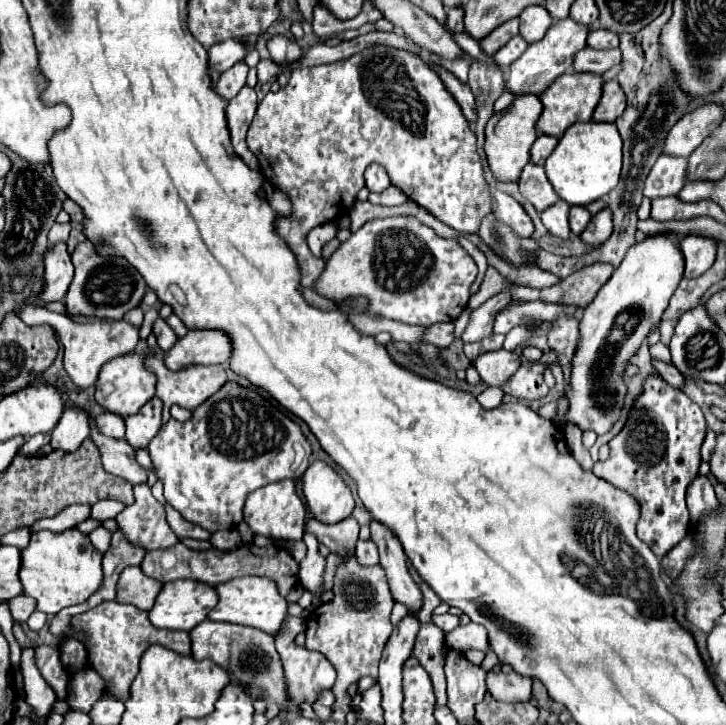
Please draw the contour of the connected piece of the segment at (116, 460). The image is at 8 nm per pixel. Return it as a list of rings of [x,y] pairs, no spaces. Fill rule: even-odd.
[[[91,416],[91,434],[89,436],[95,442],[95,446],[99,448],[103,468],[107,472],[111,472],[115,476],[123,476],[131,484],[139,484],[139,482],[147,480],[145,470],[135,460],[135,448],[131,448],[131,444],[127,444],[125,440],[101,436],[99,428],[95,428],[93,416]]]

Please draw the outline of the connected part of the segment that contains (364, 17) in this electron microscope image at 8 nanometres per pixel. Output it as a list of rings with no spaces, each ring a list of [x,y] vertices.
[[[318,2],[313,11],[313,32],[315,35],[320,37],[330,37],[333,34],[337,34],[348,29],[357,29],[366,23],[375,23],[376,21],[383,18],[383,14],[373,9],[370,13],[365,14],[361,12],[355,18],[342,21],[332,17],[327,10],[321,6]]]

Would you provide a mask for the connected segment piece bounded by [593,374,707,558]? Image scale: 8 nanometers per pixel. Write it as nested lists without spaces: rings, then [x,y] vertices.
[[[649,374],[643,382],[639,396],[635,398],[629,410],[629,418],[623,430],[609,442],[609,448],[611,448],[609,458],[605,462],[597,460],[593,466],[595,476],[607,480],[615,488],[629,492],[639,502],[641,516],[637,522],[637,536],[645,544],[649,544],[649,548],[657,558],[663,558],[689,532],[689,510],[685,506],[685,488],[699,472],[699,464],[701,464],[699,450],[705,438],[705,430],[707,426],[705,426],[701,408],[693,400],[689,400],[685,392],[667,384],[659,374]]]

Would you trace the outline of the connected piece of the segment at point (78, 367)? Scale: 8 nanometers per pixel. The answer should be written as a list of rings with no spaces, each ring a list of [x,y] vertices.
[[[17,304],[13,310],[25,324],[35,326],[35,324],[51,324],[59,338],[61,344],[65,346],[65,358],[63,358],[63,368],[67,372],[67,376],[79,386],[79,388],[89,388],[97,382],[99,370],[105,362],[113,360],[115,356],[123,356],[133,352],[138,340],[139,330],[127,322],[111,322],[111,324],[103,324],[103,322],[91,322],[91,324],[77,324],[73,320],[69,320],[63,314],[57,312],[49,312],[45,308],[37,308],[37,306],[27,306],[27,304]]]

